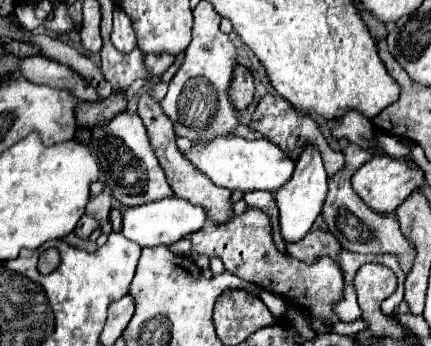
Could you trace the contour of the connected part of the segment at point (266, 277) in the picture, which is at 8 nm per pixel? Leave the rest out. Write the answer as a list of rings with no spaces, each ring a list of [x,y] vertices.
[[[250,208],[242,216],[234,216],[228,224],[220,226],[206,224],[204,228],[200,228],[200,232],[190,236],[190,242],[194,258],[218,256],[230,274],[250,284],[256,284],[268,292],[274,292],[288,302],[294,302],[294,306],[308,310],[316,318],[328,320],[328,324],[338,322],[338,318],[332,312],[332,304],[338,302],[344,288],[344,278],[338,264],[334,264],[334,260],[324,256],[316,264],[308,266],[302,264],[300,260],[294,260],[292,256],[280,254],[276,244],[272,242],[270,220],[262,210]]]

